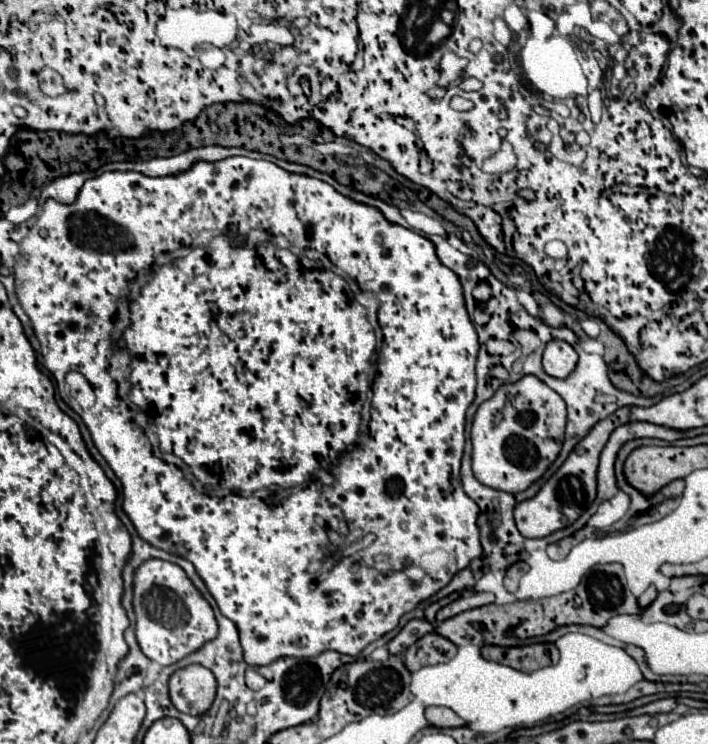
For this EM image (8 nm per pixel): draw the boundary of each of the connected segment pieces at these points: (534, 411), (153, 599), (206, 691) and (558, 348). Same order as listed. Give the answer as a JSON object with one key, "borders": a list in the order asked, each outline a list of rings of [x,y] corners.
{"borders":[[[[523,376],[515,384],[501,386],[491,400],[487,400],[479,406],[475,420],[472,422],[471,460],[475,478],[489,488],[503,490],[509,494],[517,494],[517,492],[527,490],[535,480],[539,480],[545,474],[545,470],[559,456],[561,446],[563,446],[565,420],[567,420],[567,412],[565,412],[563,398],[557,392],[553,392],[549,386],[545,386],[539,378]]],[[[147,560],[137,568],[133,608],[137,618],[137,642],[143,654],[161,666],[171,666],[197,652],[219,632],[209,602],[199,594],[181,566],[165,560]]],[[[187,666],[173,672],[169,680],[169,696],[179,712],[201,716],[205,714],[217,694],[217,682],[211,670],[203,666]]],[[[551,340],[543,352],[543,370],[553,378],[567,378],[577,366],[577,352],[563,340]]]]}

